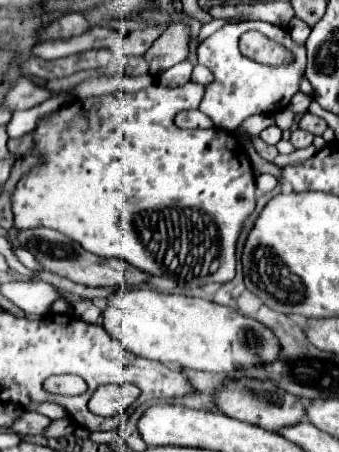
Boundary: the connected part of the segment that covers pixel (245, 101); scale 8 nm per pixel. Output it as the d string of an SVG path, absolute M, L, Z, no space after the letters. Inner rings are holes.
M240 22L240 24L226 24L216 34L208 36L198 48L198 62L212 70L214 82L206 86L206 94L200 102L200 112L208 114L214 120L216 128L224 128L234 132L246 118L254 114L276 114L288 108L292 96L300 92L300 80L306 68L306 48L296 44L286 28L268 24L268 22ZM246 30L260 30L268 34L268 38L284 44L288 50L294 52L294 62L284 66L282 72L268 72L268 66L258 66L254 60L246 58L238 50L238 38Z

